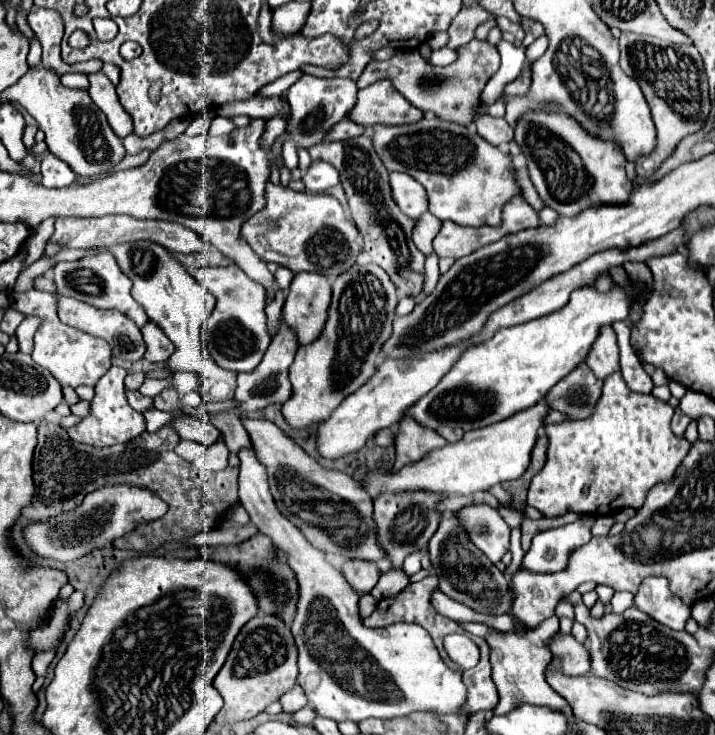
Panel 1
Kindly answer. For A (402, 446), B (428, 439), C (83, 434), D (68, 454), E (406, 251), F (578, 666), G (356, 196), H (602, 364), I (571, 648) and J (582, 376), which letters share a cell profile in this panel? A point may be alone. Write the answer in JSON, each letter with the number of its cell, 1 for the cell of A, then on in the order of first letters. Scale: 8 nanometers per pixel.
{"A":1,"B":1,"C":2,"D":3,"E":4,"F":5,"G":4,"H":6,"I":5,"J":7}

